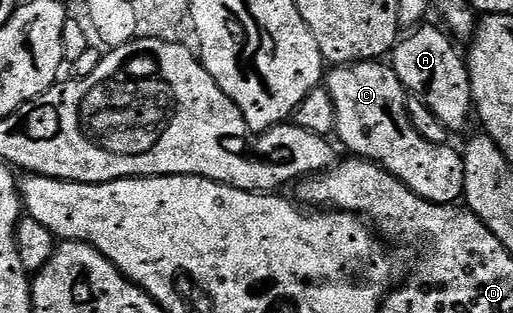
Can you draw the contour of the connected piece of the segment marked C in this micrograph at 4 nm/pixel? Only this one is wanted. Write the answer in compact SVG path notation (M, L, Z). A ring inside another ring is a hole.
M362 60L359 64L332 67L326 73L325 87L337 110L334 135L339 136L352 157L380 164L386 172L409 186L411 192L434 204L455 204L463 196L462 155L447 144L425 142L425 138L417 134L407 109L409 93L390 63Z

